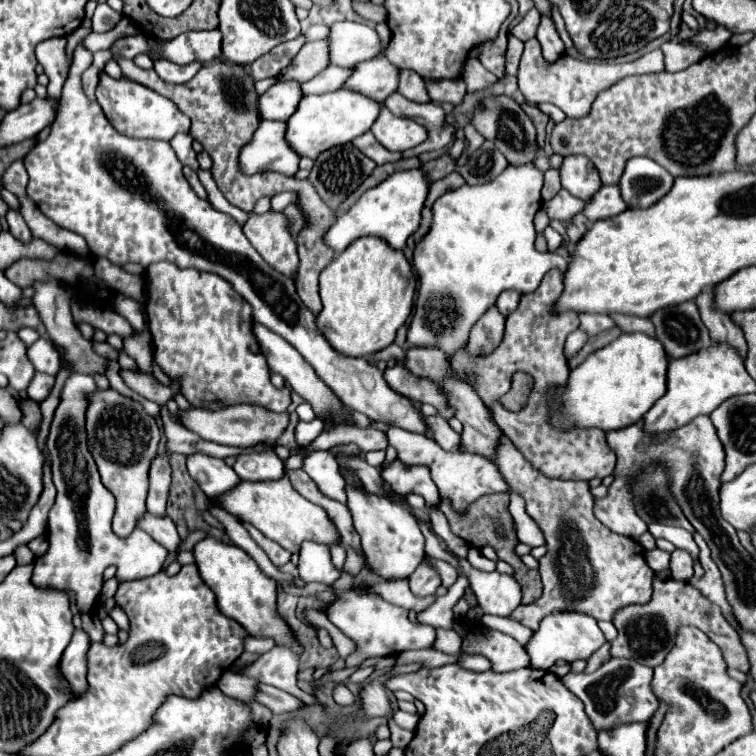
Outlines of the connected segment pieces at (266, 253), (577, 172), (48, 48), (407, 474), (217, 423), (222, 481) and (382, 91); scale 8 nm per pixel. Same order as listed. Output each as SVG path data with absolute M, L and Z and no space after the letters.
M268 210L264 214L250 212L244 224L244 234L260 256L286 276L292 276L298 268L298 246L290 234L290 226L292 220L284 212L276 210Z
M576 154L564 156L560 166L560 180L562 188L582 198L584 202L590 200L590 196L602 186L596 166L586 156L576 156Z
M48 38L36 46L36 58L44 66L46 76L50 78L48 98L54 102L60 100L60 92L62 92L64 80L68 76L68 66L70 66L64 46L66 46L66 38Z
M392 460L388 466L380 466L380 474L384 482L390 484L396 494L420 494L426 500L428 508L436 508L440 504L440 494L436 484L430 478L428 468L424 466L406 466L402 460Z
M238 404L238 406L230 406L226 410L220 410L216 414L208 412L208 410L198 410L192 408L188 412L180 412L182 424L196 432L200 438L210 440L210 442L218 442L218 444L226 444L226 446L256 446L260 442L264 444L274 444L282 432L286 430L288 422L290 422L290 414L288 412L272 412L264 406L258 404Z
M192 454L188 456L188 472L194 482L202 488L202 492L208 498L218 498L232 490L236 484L240 484L240 478L236 472L224 464L224 460L206 456L206 454Z
M384 56L360 62L352 68L344 88L360 92L376 102L384 102L396 90L396 66Z

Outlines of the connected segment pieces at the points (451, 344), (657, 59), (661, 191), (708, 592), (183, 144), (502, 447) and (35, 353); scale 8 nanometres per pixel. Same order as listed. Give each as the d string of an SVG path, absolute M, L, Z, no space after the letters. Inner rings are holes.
M529 163L524 166L508 166L492 182L480 186L460 186L458 190L446 192L434 202L434 218L430 230L414 244L412 254L412 264L418 276L418 292L412 320L408 324L406 348L440 348L446 356L454 356L460 348L468 344L472 326L490 306L494 306L500 292L534 292L550 268L560 268L562 272L566 270L568 260L564 256L554 252L538 252L534 248L534 214L536 210L540 210L542 204L540 190L542 172Z
M530 38L526 42L524 54L520 58L518 86L530 104L538 106L542 102L550 102L550 104L556 104L560 110L564 110L564 114L568 118L582 118L590 112L590 106L592 106L594 98L598 96L598 92L614 86L618 80L622 80L626 76L650 74L650 72L662 72L662 70L664 70L664 56L660 50L652 50L652 52L644 54L642 58L638 58L634 62L626 62L626 64L578 60L568 54L562 54L556 62L550 64L542 56L540 42L536 38Z
M630 158L618 182L628 208L648 208L670 192L672 174L650 158Z
M694 532L694 540L696 540L698 548L700 548L700 564L702 564L706 574L704 574L704 578L690 580L690 582L696 584L696 588L700 588L700 592L704 592L706 598L710 598L714 604L718 604L722 608L722 614L728 620L728 624L736 624L734 610L726 600L726 590L724 590L724 584L722 584L722 576L720 576L720 570L716 568L716 564L712 562L710 548L708 548L708 544L704 542L704 538L698 532Z
M174 136L170 140L170 146L174 148L178 160L186 166L190 166L192 170L198 170L198 162L196 162L196 152L192 150L192 136Z
M500 434L494 464L510 490L526 500L526 512L544 532L548 548L538 560L544 592L536 602L518 606L510 614L512 620L536 632L540 620L554 612L580 612L596 620L612 620L626 606L650 602L654 570L644 560L644 548L634 538L612 532L594 516L596 498L588 482L556 480L536 472L504 434Z
M36 340L30 348L28 348L28 358L32 360L36 372L44 372L50 376L56 376L60 370L60 356L54 348L54 344L50 340Z

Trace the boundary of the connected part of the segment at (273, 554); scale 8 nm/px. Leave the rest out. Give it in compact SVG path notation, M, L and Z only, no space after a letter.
M242 522L242 526L250 532L250 536L252 536L252 540L268 554L268 558L272 560L272 564L274 566L284 566L286 562L290 562L290 552L288 550L284 550L278 542L274 542L274 540L270 540L270 538L266 538L262 532L258 532L258 528L254 528L252 524L248 524L248 522Z

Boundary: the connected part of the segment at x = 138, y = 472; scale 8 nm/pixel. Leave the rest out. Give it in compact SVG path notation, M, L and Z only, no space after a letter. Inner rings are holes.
M114 388L94 390L88 394L86 408L86 434L88 448L98 466L102 484L116 498L116 514L112 520L112 530L126 538L146 514L146 494L148 494L148 470L158 454L160 428L156 418L144 412L138 400L122 396Z

